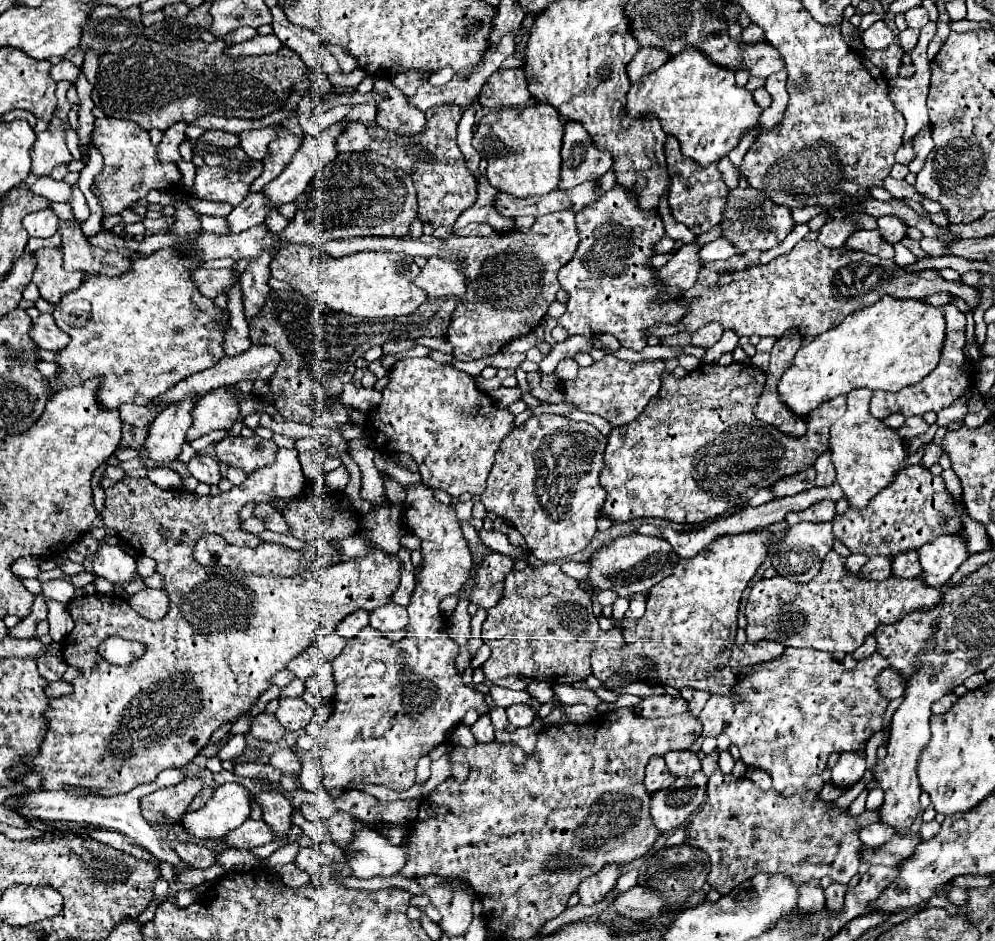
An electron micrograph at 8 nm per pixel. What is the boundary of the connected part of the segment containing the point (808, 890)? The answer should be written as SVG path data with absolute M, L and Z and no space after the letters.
M819 881L803 883L799 891L799 899L797 899L799 911L815 913L815 911L821 911L823 905L825 905L825 897L823 897L823 887L819 885Z

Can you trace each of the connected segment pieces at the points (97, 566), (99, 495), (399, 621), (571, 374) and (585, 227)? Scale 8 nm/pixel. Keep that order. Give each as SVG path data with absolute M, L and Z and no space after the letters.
M103 543L93 557L93 573L109 579L111 583L131 583L137 579L137 563L119 545Z
M103 463L100 467L95 470L91 479L91 488L93 493L94 507L98 514L100 514L105 507L105 491L99 485L99 481L103 476L103 471L108 467L107 464Z
M387 603L385 607L379 607L377 611L371 611L369 625L379 631L399 631L407 625L407 609L399 607L395 603Z
M561 359L559 365L557 365L557 369L555 369L555 375L561 381L569 381L569 379L577 377L577 371L579 371L579 365L575 363L575 359Z
M637 175L637 183L631 191L613 187L601 197L601 201L591 203L577 213L581 243L575 257L559 271L559 283L569 293L567 311L559 319L559 325L571 335L593 337L593 333L611 333L621 347L641 351L647 345L645 329L649 325L657 321L677 323L689 311L683 297L665 305L655 301L663 289L647 261L653 257L653 245L665 235L665 229L659 215L645 213L637 207L635 193L645 189L645 183L647 181Z

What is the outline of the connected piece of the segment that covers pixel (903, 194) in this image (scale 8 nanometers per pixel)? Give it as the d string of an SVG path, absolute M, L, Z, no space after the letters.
M887 177L885 181L883 181L883 189L887 189L893 197L897 197L897 199L913 199L913 201L923 201L925 197L923 195L919 195L917 191L915 191L915 187L911 187L907 181L895 181L893 177Z

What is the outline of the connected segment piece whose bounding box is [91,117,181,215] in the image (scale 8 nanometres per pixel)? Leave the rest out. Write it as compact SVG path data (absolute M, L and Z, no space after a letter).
M95 119L91 133L91 145L99 149L103 155L103 169L95 175L95 181L91 185L91 191L97 191L97 199L103 207L103 215L115 215L115 203L127 201L131 187L147 187L147 189L159 189L159 191L173 191L173 181L181 181L177 165L161 165L157 159L157 149L149 139L149 133L133 121L123 119Z

